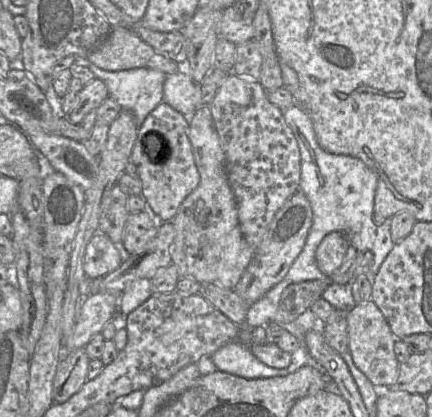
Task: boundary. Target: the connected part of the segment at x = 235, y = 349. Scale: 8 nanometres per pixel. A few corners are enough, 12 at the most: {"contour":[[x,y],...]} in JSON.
{"contour":[[249,328],[212,355],[217,370],[246,379],[288,375],[259,361]]}

